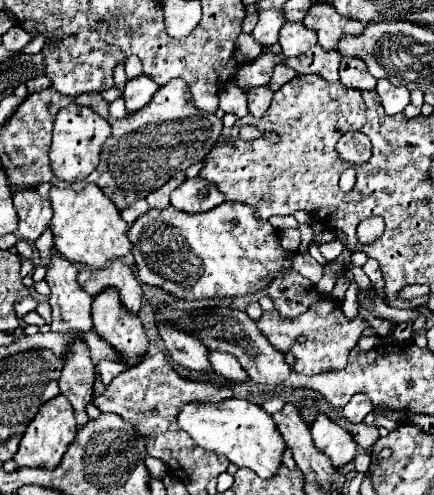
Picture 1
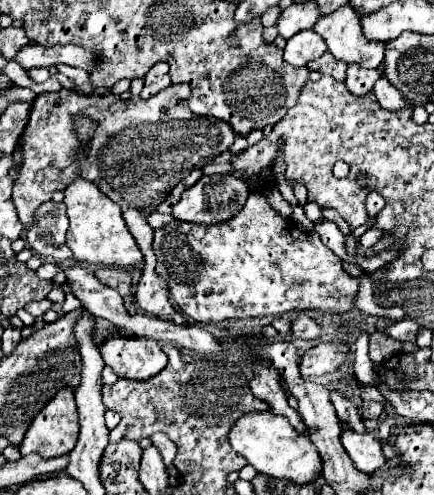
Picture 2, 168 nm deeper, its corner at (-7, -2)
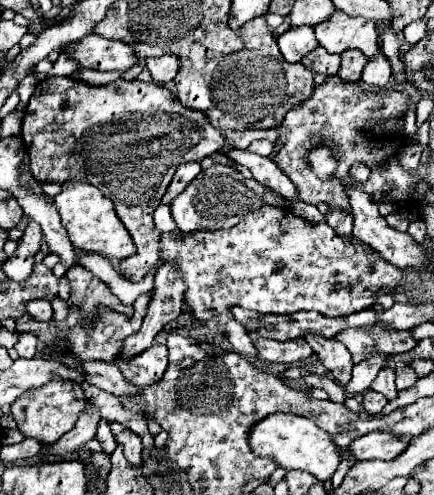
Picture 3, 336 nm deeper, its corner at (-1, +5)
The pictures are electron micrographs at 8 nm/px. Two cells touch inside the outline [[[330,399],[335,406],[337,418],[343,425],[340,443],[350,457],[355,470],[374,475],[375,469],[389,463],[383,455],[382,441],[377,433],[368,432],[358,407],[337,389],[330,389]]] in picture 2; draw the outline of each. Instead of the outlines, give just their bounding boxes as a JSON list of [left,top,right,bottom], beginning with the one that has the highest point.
[[330,389,367,434],[340,427,389,476]]

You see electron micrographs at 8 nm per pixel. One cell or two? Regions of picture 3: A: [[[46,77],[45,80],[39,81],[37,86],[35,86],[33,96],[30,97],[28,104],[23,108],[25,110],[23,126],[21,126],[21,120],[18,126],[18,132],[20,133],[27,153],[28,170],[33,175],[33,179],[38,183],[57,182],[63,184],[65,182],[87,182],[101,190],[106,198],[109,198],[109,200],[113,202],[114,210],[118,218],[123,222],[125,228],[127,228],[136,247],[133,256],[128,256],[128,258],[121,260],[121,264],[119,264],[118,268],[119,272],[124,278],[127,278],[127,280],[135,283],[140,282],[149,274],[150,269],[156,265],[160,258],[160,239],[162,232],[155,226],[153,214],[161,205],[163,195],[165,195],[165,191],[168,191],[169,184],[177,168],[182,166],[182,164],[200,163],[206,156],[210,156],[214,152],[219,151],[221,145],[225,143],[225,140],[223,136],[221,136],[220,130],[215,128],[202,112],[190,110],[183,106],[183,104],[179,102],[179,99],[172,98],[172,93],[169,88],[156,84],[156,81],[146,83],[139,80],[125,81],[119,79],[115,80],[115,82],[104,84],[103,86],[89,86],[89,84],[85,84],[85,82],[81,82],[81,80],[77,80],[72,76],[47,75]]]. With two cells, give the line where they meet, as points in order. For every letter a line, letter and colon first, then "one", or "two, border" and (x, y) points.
A: one

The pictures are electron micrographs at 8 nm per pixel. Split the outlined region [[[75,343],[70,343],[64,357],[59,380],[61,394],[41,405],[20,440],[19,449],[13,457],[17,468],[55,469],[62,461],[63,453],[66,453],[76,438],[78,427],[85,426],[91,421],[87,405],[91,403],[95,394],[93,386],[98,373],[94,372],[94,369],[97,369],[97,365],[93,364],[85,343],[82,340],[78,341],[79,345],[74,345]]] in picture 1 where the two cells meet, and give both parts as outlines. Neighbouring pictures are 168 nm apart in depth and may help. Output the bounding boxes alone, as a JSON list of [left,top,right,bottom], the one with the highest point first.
[[59,340,98,426],[13,394,78,469]]

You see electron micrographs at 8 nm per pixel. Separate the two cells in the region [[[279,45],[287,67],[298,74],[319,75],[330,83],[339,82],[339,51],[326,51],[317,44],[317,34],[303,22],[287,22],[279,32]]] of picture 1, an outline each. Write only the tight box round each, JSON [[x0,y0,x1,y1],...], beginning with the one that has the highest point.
[[279,22,317,58],[285,44,342,83]]

